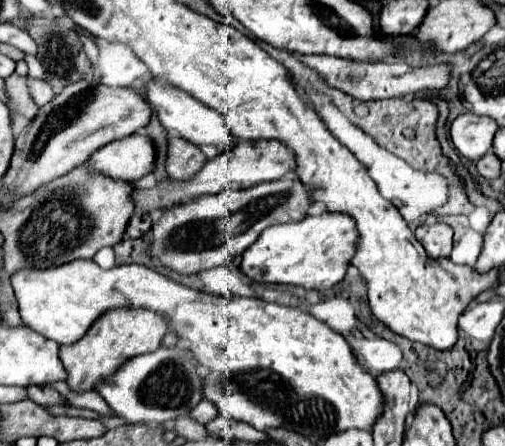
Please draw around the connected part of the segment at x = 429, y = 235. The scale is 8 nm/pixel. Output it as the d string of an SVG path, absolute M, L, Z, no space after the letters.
M445 222L435 224L423 224L415 230L415 238L421 242L421 246L427 250L429 256L449 256L453 246L453 230Z

